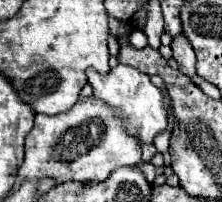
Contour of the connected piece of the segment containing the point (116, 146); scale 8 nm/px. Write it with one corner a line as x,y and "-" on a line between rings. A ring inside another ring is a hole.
92,97
78,101
72,109
58,115
36,115
34,127
26,135
26,153
18,177
26,181
50,177
56,185
64,181
92,183
106,181
106,177
118,167
140,163
140,141
126,133
122,119
116,117
108,105

